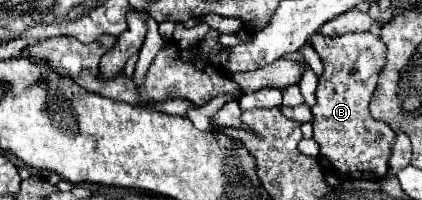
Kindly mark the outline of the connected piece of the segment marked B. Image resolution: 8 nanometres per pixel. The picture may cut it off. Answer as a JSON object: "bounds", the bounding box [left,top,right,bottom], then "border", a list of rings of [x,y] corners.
{"bounds":[311,31,395,181],"border":[[[369,31],[339,37],[315,33],[311,37],[311,47],[325,67],[317,85],[317,103],[311,107],[315,115],[313,139],[319,143],[321,155],[331,161],[337,175],[343,179],[381,181],[389,173],[389,155],[395,133],[387,123],[371,117],[369,101],[377,87],[379,71],[385,65],[385,43]]]}

